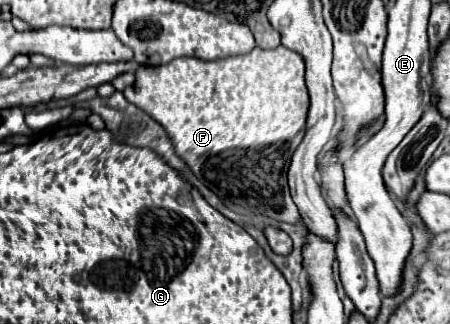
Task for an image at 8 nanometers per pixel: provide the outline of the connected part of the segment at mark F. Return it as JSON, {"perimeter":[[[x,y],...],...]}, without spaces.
{"perimeter":[[[278,46],[272,50],[254,48],[242,56],[220,60],[174,58],[162,66],[140,66],[136,82],[124,90],[128,102],[146,110],[170,134],[176,154],[188,164],[194,176],[208,186],[218,198],[228,200],[236,212],[260,214],[268,220],[296,224],[300,214],[288,188],[288,166],[294,150],[304,138],[308,116],[308,88],[304,82],[304,58]]]}

